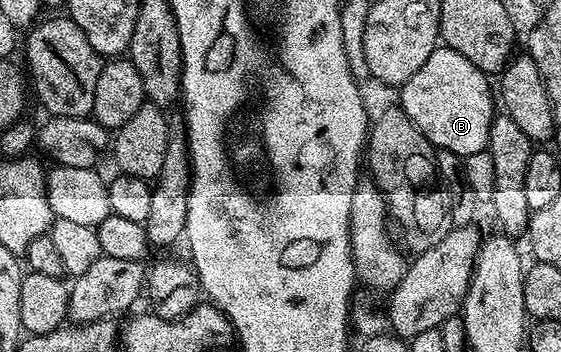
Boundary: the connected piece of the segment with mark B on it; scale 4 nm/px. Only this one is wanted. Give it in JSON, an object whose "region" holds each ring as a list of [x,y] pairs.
{"region":[[[438,46],[423,62],[423,66],[419,66],[415,74],[411,74],[409,81],[400,85],[399,107],[405,111],[407,118],[411,118],[411,122],[415,122],[419,131],[432,142],[434,149],[451,150],[462,158],[467,154],[479,154],[489,147],[489,131],[495,115],[495,109],[493,109],[493,104],[495,108],[495,92],[494,89],[493,92],[489,89],[489,80],[490,77],[481,72],[479,66],[467,62],[463,54]]]}

